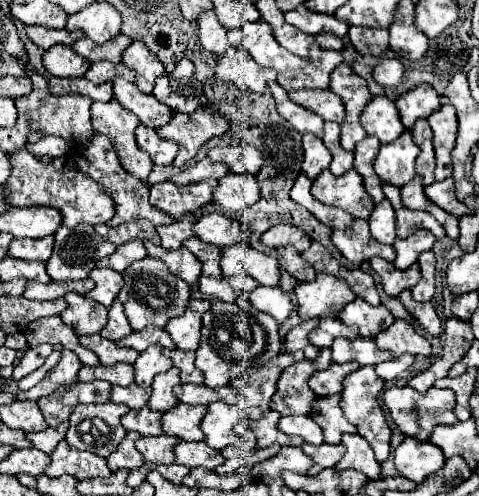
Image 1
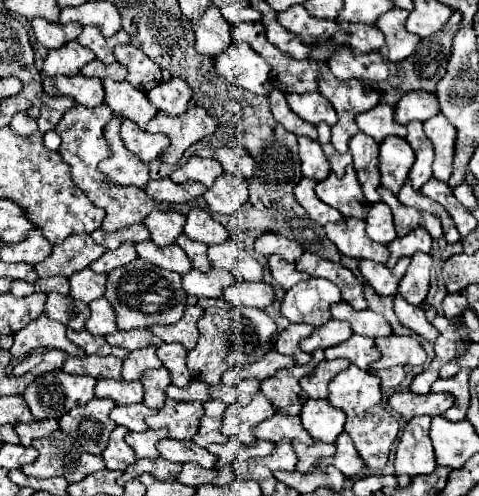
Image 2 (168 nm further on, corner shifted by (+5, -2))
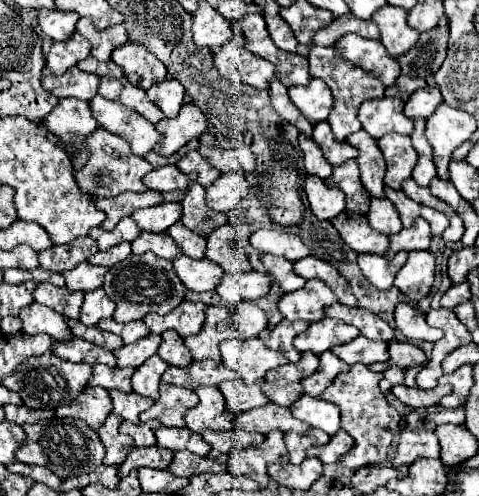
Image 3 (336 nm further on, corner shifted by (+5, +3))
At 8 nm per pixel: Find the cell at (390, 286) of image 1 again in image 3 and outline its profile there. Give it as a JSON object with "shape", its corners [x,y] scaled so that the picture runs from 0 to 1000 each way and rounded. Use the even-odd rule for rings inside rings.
{"shape":[[[829,508],[820,524],[804,524],[791,512],[749,512],[749,540],[779,577],[787,577],[791,585],[808,585],[820,577],[820,560],[846,532],[846,524],[850,508]]]}

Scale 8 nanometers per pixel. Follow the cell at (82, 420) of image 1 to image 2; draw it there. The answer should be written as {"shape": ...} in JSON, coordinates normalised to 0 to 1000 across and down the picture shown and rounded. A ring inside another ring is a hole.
{"shape":[[[190,804],[190,813],[182,813],[182,821],[161,821],[161,825],[148,825],[144,833],[136,833],[127,845],[123,845],[123,861],[148,877],[157,889],[169,893],[169,901],[182,909],[182,913],[194,913],[194,917],[211,917],[223,901],[223,889],[228,889],[228,877],[232,869],[244,861],[232,845],[228,845],[228,833],[232,825],[240,821],[240,813],[232,804]]]}

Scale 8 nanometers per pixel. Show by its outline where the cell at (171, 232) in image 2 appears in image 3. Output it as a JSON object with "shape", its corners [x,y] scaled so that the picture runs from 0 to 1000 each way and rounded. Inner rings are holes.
{"shape":[[[340,407],[340,411],[319,415],[319,419],[282,423],[282,431],[273,431],[273,440],[282,444],[282,452],[294,464],[344,468],[357,452],[365,452],[378,440],[378,411],[370,411],[370,407]]]}

